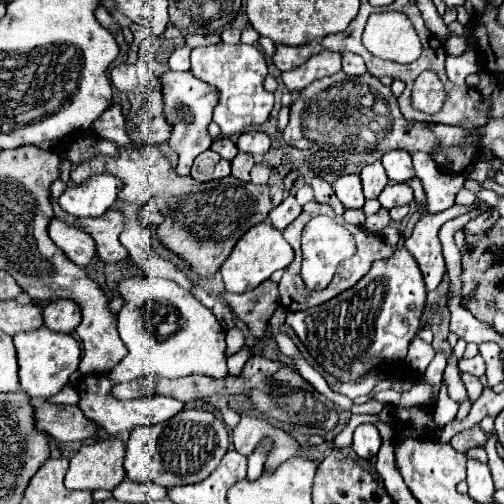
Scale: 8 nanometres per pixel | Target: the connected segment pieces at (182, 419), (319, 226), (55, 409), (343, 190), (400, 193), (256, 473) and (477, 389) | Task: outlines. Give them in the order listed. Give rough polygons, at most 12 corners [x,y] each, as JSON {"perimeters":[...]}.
{"perimeters":[[[185,408],[137,426],[133,482],[205,480],[227,454],[225,424]],[[329,216],[303,228],[303,274],[323,290],[355,240]],[[35,406],[43,432],[59,442],[99,430],[79,406]],[[341,176],[333,190],[345,208],[363,208],[359,176]],[[407,184],[383,188],[377,200],[383,208],[411,204],[413,192]],[[259,448],[249,458],[249,482],[263,474],[265,452]],[[460,372],[471,403],[475,402],[483,391],[478,378]]]}

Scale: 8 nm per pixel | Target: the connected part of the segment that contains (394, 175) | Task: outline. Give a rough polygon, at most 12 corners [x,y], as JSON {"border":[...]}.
{"border":[[387,152],[381,158],[389,180],[415,176],[409,152]]}

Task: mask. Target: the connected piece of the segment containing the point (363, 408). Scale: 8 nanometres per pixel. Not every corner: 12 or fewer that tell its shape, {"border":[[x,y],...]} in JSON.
{"border":[[377,400],[351,408],[353,414],[379,414],[383,404]]}

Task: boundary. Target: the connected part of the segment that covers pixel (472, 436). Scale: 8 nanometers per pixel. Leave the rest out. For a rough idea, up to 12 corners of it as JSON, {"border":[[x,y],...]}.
{"border":[[479,424],[455,435],[450,444],[466,453],[483,446],[487,434]]}

